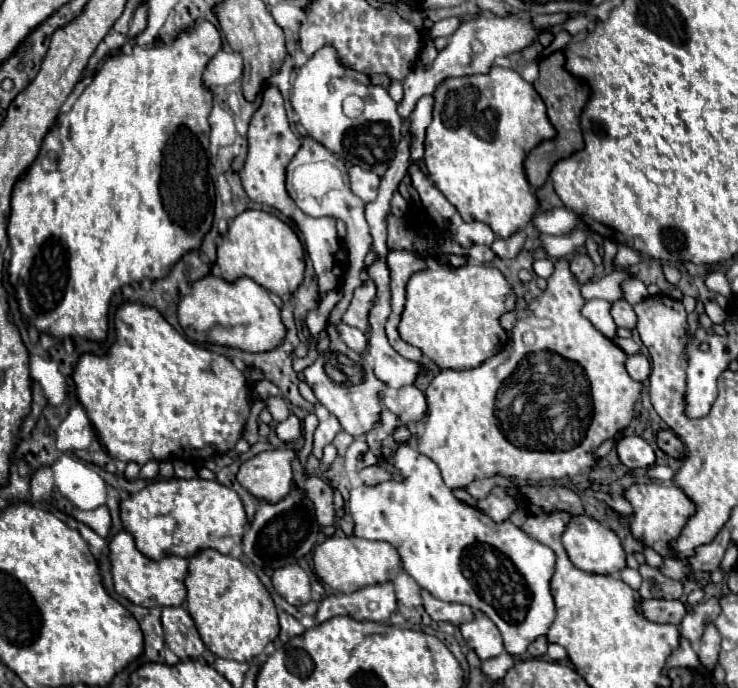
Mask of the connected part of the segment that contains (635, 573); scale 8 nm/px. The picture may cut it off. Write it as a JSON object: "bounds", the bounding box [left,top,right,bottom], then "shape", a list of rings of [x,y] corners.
{"bounds":[619,566,641,590],"shape":[[[625,566],[625,568],[619,570],[619,578],[625,584],[629,584],[633,590],[639,590],[639,586],[641,586],[641,574],[639,574],[639,570],[633,570],[629,566]]]}

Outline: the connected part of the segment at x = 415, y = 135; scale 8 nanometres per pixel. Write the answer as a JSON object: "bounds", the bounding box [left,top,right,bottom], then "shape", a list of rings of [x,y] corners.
{"bounds":[409,96,433,160],"shape":[[[433,96],[419,98],[415,110],[409,116],[409,134],[411,134],[411,160],[423,158],[423,142],[425,142],[425,128],[431,122],[433,110]]]}

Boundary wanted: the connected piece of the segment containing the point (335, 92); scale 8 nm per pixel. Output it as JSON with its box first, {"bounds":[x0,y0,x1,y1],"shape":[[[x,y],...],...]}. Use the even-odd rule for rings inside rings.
{"bounds":[291,46,401,176],"shape":[[[325,46],[317,50],[307,64],[297,72],[293,90],[291,90],[291,104],[297,116],[301,116],[301,126],[307,134],[329,148],[337,158],[349,160],[351,164],[359,164],[379,176],[387,170],[387,164],[395,158],[395,148],[401,140],[401,116],[395,112],[397,104],[391,100],[383,86],[373,86],[367,76],[347,70],[339,64],[335,50]],[[357,94],[365,100],[365,110],[359,118],[347,118],[341,110],[341,102],[349,96]],[[303,104],[303,106],[297,106]]]}

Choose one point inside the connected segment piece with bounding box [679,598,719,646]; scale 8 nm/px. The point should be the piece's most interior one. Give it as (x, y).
(692, 627)

